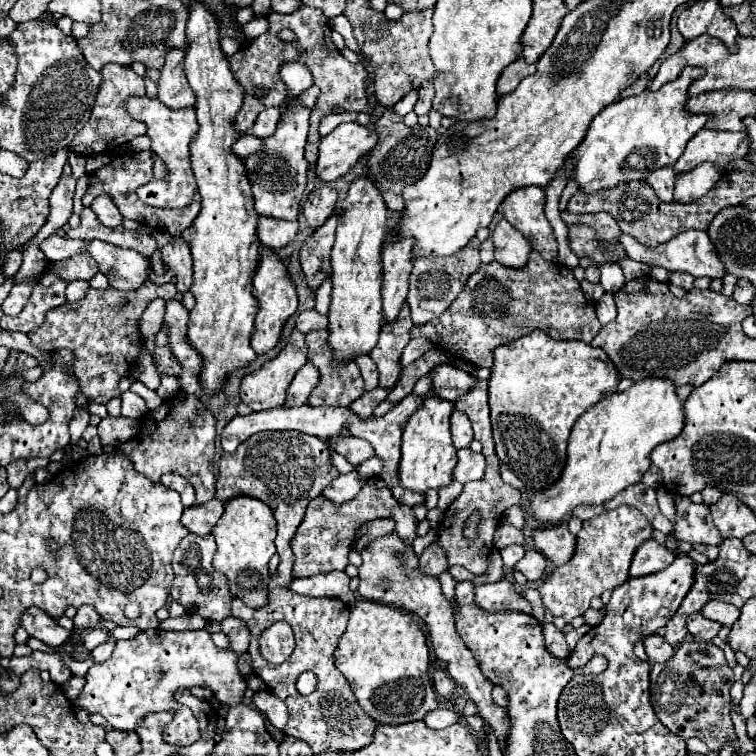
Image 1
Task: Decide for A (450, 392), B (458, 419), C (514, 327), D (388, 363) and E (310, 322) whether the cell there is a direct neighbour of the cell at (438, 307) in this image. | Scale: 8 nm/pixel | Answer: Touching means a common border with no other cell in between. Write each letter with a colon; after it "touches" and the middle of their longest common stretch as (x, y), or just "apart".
A: apart
B: apart
C: touches (452, 302)
D: touches (410, 312)
E: apart

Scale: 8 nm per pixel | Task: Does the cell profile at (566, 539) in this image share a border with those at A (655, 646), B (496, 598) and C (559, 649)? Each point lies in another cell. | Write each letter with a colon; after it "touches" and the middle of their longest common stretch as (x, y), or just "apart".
A: apart
B: apart
C: apart

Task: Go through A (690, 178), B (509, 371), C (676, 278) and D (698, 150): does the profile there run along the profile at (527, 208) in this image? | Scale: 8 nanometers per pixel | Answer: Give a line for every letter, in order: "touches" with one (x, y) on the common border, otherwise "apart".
A: apart
B: apart
C: apart
D: apart

